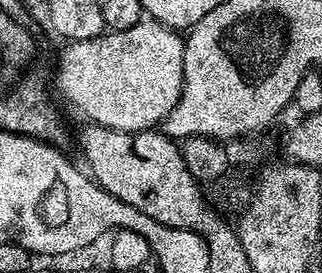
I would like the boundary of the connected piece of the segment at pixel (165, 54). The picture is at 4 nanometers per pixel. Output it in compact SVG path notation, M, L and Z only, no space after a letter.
M144 18L137 22L137 26L129 26L129 30L121 30L113 32L104 31L102 36L94 36L88 40L72 40L64 43L62 46L63 53L59 56L59 69L56 67L53 72L53 84L59 87L59 92L76 108L79 112L87 115L86 119L92 124L100 124L106 128L113 130L121 130L122 132L145 132L154 129L156 126L162 125L163 119L173 110L173 106L177 106L179 95L183 89L183 63L185 62L185 54L183 53L184 37L180 35L176 29L167 28L164 24L158 24L156 20Z

